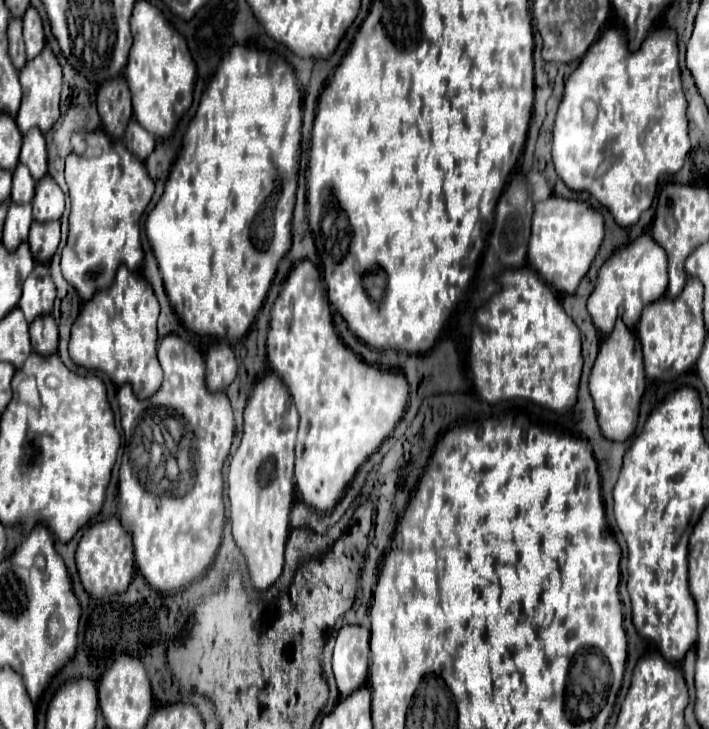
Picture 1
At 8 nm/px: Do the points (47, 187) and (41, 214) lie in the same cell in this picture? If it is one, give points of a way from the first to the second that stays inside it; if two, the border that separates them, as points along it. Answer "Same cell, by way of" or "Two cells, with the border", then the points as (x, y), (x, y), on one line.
Same cell, by way of (41, 192)

